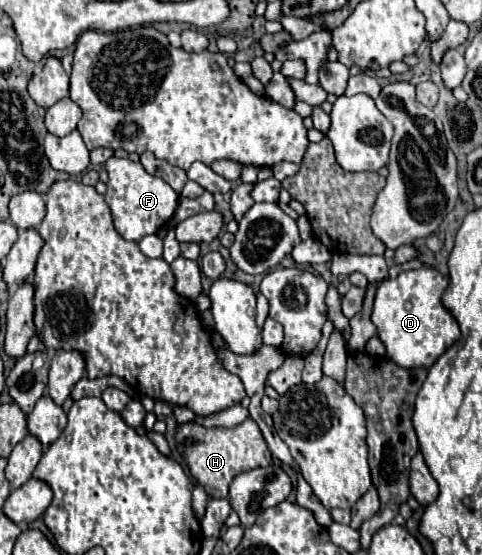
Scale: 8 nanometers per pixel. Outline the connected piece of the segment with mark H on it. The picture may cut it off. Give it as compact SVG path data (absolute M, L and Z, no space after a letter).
M247 418L243 424L235 428L203 428L195 422L179 424L175 430L175 442L179 454L185 458L191 476L205 488L209 496L225 498L229 482L245 472L259 466L269 466L273 456L267 448L267 442L255 424L255 420Z

